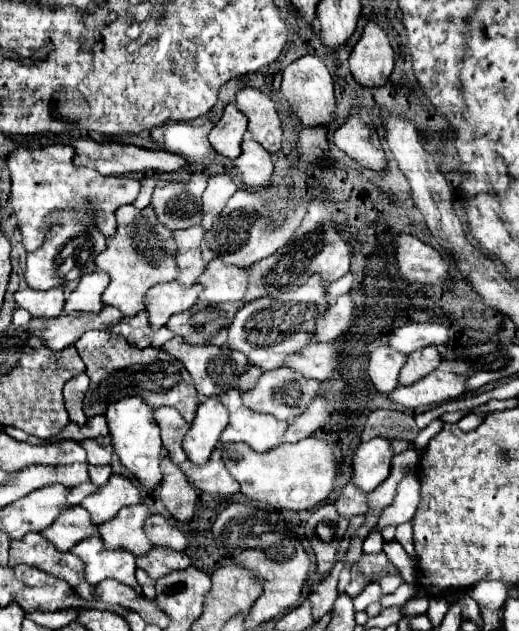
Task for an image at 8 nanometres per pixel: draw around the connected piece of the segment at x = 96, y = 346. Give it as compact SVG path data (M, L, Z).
M99 330L87 332L83 338L79 338L79 342L75 342L75 348L87 366L87 376L91 378L87 396L83 400L83 408L89 418L105 414L109 402L117 402L125 396L141 396L151 408L171 406L179 410L189 424L193 422L199 396L189 372L171 354L155 346L137 348L119 334Z

